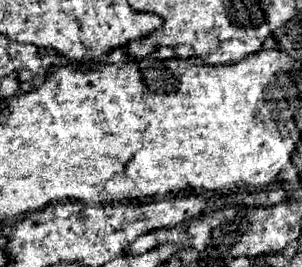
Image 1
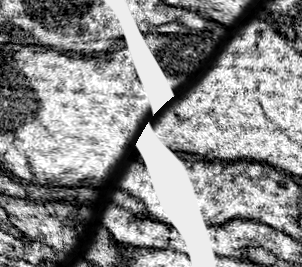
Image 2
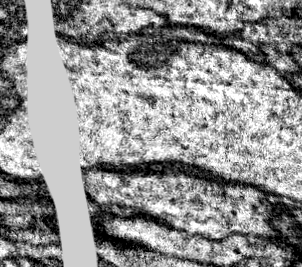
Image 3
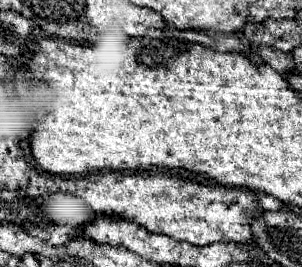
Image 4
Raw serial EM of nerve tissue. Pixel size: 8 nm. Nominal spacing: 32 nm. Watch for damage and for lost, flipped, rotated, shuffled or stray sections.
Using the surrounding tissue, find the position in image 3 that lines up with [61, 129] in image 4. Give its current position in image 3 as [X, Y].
[24, 135]

